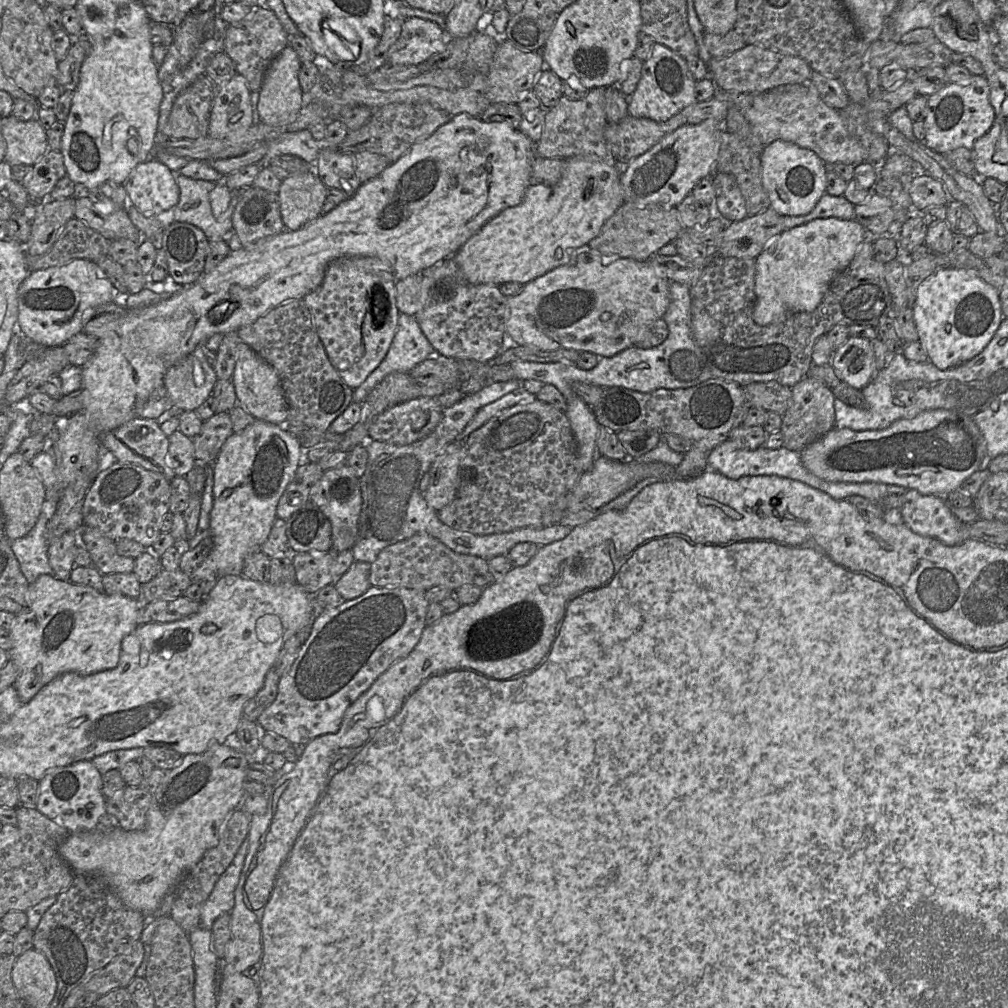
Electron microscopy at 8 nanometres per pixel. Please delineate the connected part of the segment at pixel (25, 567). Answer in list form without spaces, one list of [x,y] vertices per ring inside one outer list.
[[[45,500],[35,526],[24,537],[10,542],[21,572],[29,584],[34,583],[40,575],[54,575],[48,559],[47,525],[52,519],[57,505],[57,501]]]

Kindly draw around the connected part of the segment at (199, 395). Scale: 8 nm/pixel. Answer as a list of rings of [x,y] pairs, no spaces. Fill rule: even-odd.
[[[199,345],[184,359],[171,366],[164,375],[165,388],[179,412],[195,411],[212,395],[217,376]]]

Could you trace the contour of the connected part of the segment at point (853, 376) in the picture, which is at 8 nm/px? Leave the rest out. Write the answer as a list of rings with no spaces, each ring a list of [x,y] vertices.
[[[849,336],[846,342],[833,352],[830,364],[842,381],[859,390],[872,382],[879,372],[872,341],[861,337]]]

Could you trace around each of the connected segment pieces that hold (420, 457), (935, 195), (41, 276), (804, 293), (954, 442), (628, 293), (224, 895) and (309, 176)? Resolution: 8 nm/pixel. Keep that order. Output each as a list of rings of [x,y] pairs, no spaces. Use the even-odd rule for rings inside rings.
[[[517,378],[506,382],[488,382],[480,391],[464,395],[454,405],[443,408],[442,418],[432,433],[412,444],[395,445],[376,440],[366,442],[368,460],[364,474],[359,478],[362,507],[358,521],[358,537],[351,549],[354,561],[371,564],[387,546],[418,533],[427,533],[437,538],[456,553],[475,555],[485,560],[506,555],[512,547],[521,542],[545,546],[570,534],[572,528],[561,524],[542,528],[525,527],[487,535],[456,530],[440,521],[437,511],[427,504],[419,489],[423,475],[429,471],[435,458],[448,444],[456,440],[476,413],[521,386],[522,382]]]
[[[928,174],[914,177],[908,193],[914,211],[922,211],[927,207],[947,205],[949,203],[942,183]]]
[[[73,259],[61,266],[30,272],[17,292],[16,332],[47,348],[62,346],[82,331],[85,310],[112,302],[115,294],[106,274],[95,262],[87,259]]]
[[[835,217],[817,218],[805,224],[784,230],[771,240],[755,258],[755,295],[753,320],[766,326],[797,312],[812,312],[822,301],[831,281],[852,261],[867,231],[856,219]]]
[[[934,409],[910,419],[899,419],[882,430],[854,431],[833,428],[800,451],[803,466],[820,479],[829,482],[877,482],[914,489],[921,494],[946,496],[960,489],[962,483],[979,470],[987,456],[986,441],[975,422],[953,410]]]
[[[587,244],[568,263],[526,283],[518,295],[506,298],[507,341],[547,351],[566,348],[612,357],[634,346],[648,325],[663,317],[670,302],[669,283],[648,260],[604,258]]]
[[[248,837],[242,842],[234,859],[221,874],[201,909],[201,927],[212,929],[214,921],[222,914],[231,912],[235,901],[235,888],[249,848]]]
[[[314,171],[283,179],[277,195],[285,230],[296,231],[319,217],[327,190]]]

